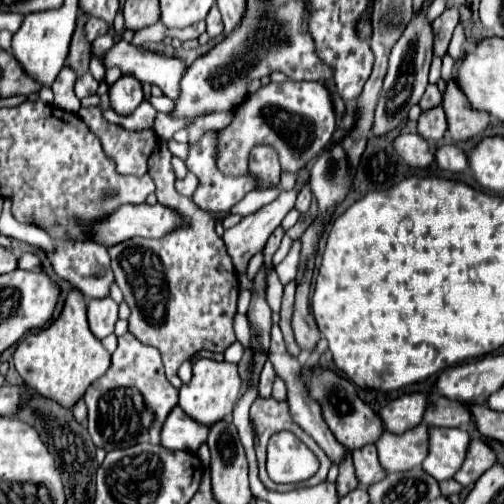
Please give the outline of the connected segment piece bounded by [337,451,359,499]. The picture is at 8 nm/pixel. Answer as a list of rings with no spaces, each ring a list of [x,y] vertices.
[[[351,451],[348,452],[347,457],[341,462],[341,469],[339,469],[339,475],[337,477],[337,495],[339,495],[339,499],[345,497],[349,491],[357,489],[357,485],[359,485],[357,483],[357,477],[355,477],[355,471],[353,471]]]

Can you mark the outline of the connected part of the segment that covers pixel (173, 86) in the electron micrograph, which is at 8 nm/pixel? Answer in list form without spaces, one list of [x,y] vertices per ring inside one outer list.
[[[127,41],[117,43],[103,57],[105,67],[119,67],[123,73],[133,73],[143,83],[157,85],[163,95],[169,99],[177,99],[181,93],[181,79],[187,71],[187,63],[179,57],[169,57],[163,53],[147,51],[143,47],[133,47]]]

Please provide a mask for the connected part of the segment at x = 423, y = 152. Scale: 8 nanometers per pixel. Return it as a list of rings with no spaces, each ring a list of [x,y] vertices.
[[[401,133],[395,137],[393,141],[393,147],[395,151],[399,153],[399,157],[411,165],[411,167],[427,167],[433,163],[435,155],[431,153],[431,145],[421,139],[421,135],[411,135],[411,133]]]

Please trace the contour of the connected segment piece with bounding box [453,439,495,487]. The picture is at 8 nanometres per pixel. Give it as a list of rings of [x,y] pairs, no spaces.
[[[473,439],[469,443],[465,461],[453,479],[457,483],[461,483],[463,487],[467,487],[467,485],[475,483],[489,467],[493,467],[493,463],[495,463],[495,453],[481,439]]]

